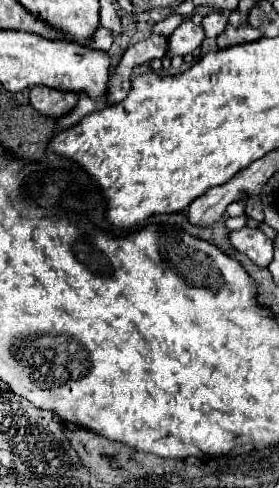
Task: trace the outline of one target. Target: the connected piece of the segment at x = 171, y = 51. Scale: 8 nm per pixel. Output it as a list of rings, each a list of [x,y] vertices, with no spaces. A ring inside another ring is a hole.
[[[184,21],[180,27],[174,29],[174,33],[168,37],[168,49],[166,49],[166,57],[184,57],[188,53],[192,53],[196,47],[200,47],[204,39],[204,31],[200,25],[192,23],[192,21]]]

